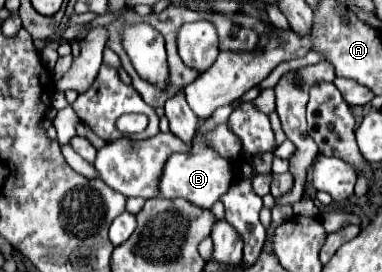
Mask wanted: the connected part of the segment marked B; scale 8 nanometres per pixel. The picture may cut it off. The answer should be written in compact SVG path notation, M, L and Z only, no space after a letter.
M232 105L216 109L214 115L212 115L212 119L206 121L204 131L198 135L196 145L192 147L192 151L190 153L174 153L168 159L168 163L164 167L164 173L162 173L162 179L160 179L160 195L164 199L184 197L184 199L188 199L190 203L194 203L194 205L198 205L202 209L210 209L216 201L220 201L220 195L226 193L226 187L230 187L230 183L232 183L232 169L230 169L230 163L224 157L220 157L218 153L212 153L212 149L206 147L200 137L206 131L214 129L214 125L222 123L222 121L214 121L216 117L230 117L232 111L234 111Z

